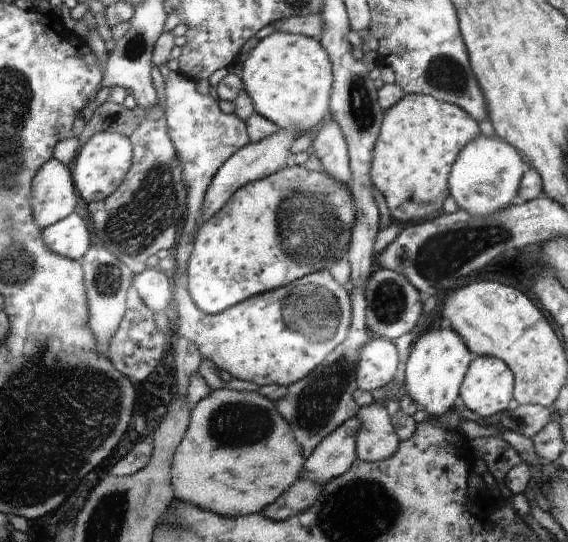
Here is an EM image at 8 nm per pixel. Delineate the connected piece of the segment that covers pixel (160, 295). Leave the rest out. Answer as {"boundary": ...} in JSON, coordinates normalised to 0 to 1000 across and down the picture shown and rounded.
{"boundary":[[[259,491],[236,507],[236,530],[252,557],[271,576],[292,576],[301,561],[305,535],[301,515],[278,493]]]}

